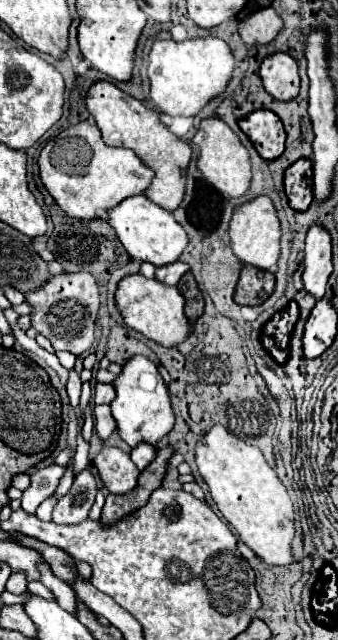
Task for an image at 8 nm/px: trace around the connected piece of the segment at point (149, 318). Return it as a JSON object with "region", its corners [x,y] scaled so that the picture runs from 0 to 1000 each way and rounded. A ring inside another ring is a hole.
{"region":[[[376,430],[346,445],[340,473],[376,511],[423,520],[435,530],[482,542],[512,542],[547,533],[547,527],[565,520],[565,508],[541,486],[547,470],[541,461],[524,455],[524,448],[482,445],[459,436],[429,436],[423,430]]]}

